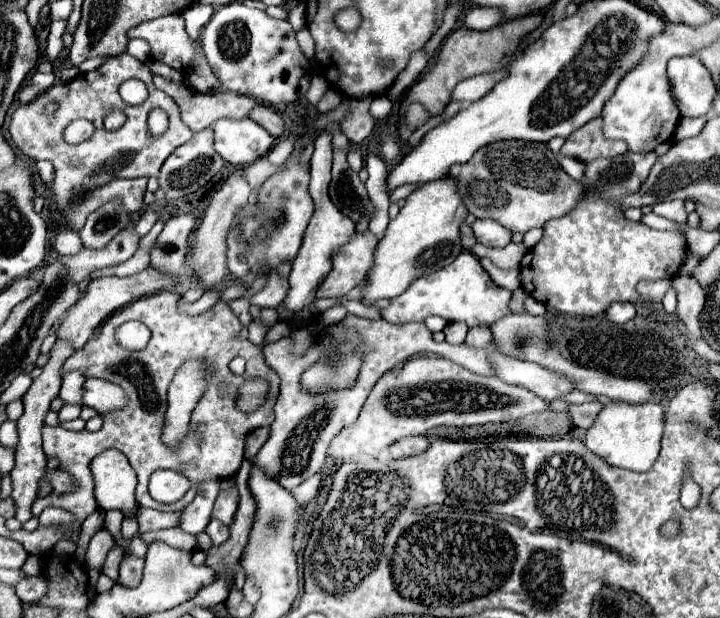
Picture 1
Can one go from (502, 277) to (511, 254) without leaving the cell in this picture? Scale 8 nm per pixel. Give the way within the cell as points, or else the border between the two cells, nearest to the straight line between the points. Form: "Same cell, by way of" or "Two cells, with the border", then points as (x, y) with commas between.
Two cells, with the border (479, 259), (484, 257), (490, 258), (499, 268), (502, 269), (513, 269), (514, 267), (520, 267)

